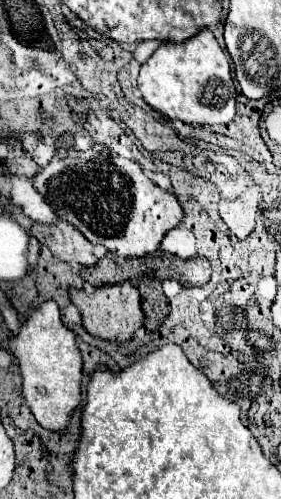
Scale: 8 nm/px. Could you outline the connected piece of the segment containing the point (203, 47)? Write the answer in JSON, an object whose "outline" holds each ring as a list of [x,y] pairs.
{"outline":[[[201,29],[201,33],[183,43],[161,43],[147,63],[141,65],[137,83],[145,103],[163,111],[169,119],[191,125],[215,125],[229,123],[235,117],[235,85],[229,59],[211,29]]]}

